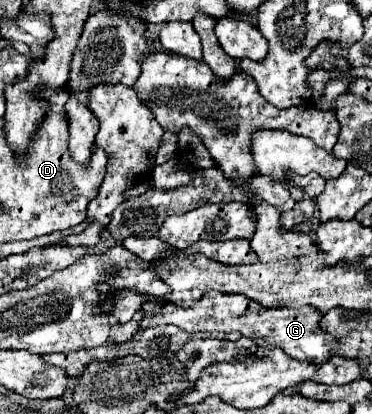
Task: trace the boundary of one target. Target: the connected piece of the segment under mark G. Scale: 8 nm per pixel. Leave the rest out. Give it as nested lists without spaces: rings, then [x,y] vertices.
[[[208,291],[200,301],[196,301],[192,307],[178,307],[168,301],[160,301],[158,313],[144,313],[140,327],[156,327],[156,325],[176,325],[184,329],[186,333],[230,333],[238,331],[244,337],[250,337],[260,347],[282,347],[292,359],[298,361],[328,361],[330,359],[330,343],[328,333],[320,329],[320,311],[312,307],[300,307],[300,309],[264,309],[256,301],[248,301],[244,295],[224,295]]]

